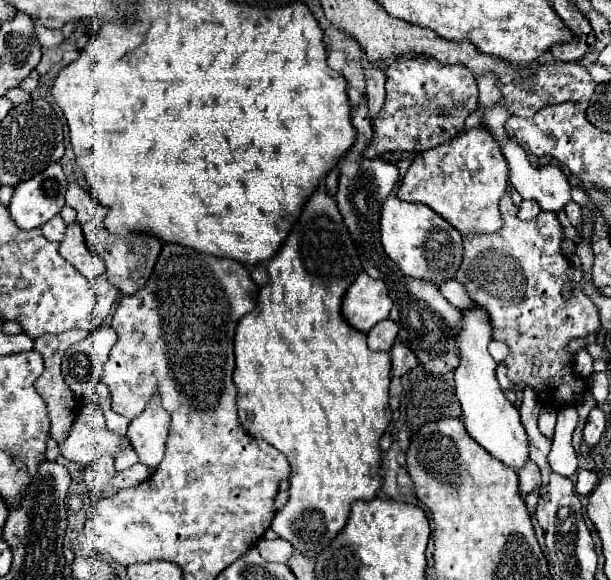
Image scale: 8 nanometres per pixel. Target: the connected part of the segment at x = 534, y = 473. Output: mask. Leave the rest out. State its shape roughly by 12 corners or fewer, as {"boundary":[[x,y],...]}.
{"boundary":[[534,461],[518,471],[522,497],[540,493],[540,469]]}

